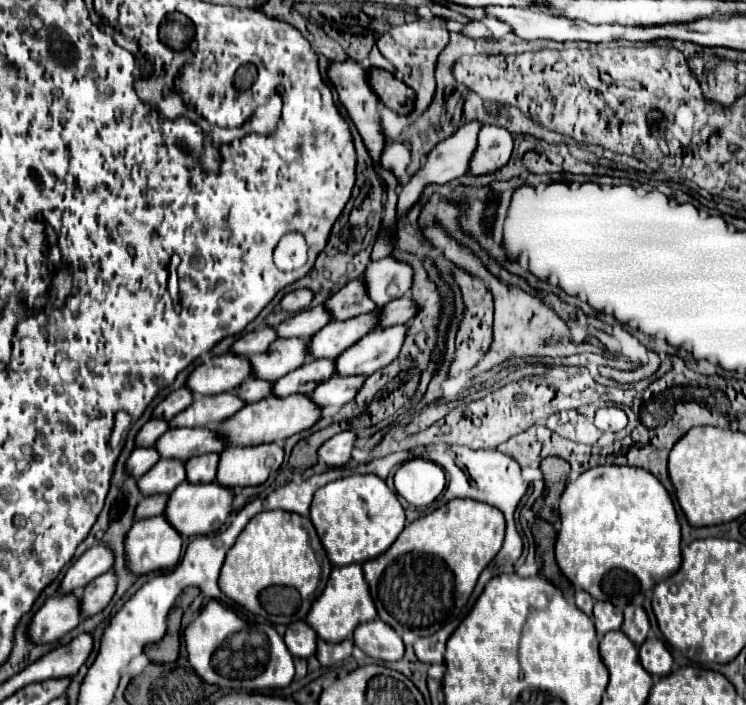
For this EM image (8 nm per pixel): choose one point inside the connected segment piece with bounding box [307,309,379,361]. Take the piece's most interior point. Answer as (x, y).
(327, 343)

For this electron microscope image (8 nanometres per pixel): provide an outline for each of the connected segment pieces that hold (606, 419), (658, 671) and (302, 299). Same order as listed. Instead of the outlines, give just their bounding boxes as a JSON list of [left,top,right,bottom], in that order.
[[593,405,627,433],[639,637,673,677],[279,289,313,313]]

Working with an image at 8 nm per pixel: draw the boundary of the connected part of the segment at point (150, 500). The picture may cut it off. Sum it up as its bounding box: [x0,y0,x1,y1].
[135,497,167,519]

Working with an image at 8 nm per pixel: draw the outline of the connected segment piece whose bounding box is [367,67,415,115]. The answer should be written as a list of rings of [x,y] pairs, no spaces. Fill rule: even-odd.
[[[371,67],[369,71],[369,85],[373,89],[373,93],[377,93],[377,97],[395,113],[401,115],[409,115],[413,111],[415,105],[415,93],[413,89],[409,89],[403,81],[395,79],[391,73]]]

